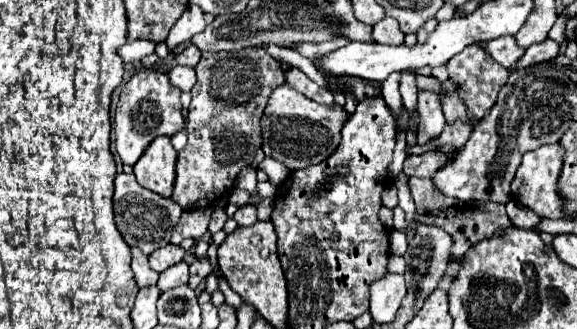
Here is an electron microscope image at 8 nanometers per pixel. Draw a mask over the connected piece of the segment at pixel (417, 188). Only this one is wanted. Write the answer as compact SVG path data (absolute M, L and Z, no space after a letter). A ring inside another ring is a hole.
M412 176L408 180L414 204L416 204L416 218L406 228L406 238L412 240L416 234L416 228L420 224L430 224L446 230L452 236L452 250L450 250L450 262L462 264L464 254L478 242L496 236L502 236L502 232L510 226L510 220L506 216L506 210L502 204L482 204L482 202L462 202L462 200L450 200L448 196L442 196L442 192L434 186L432 178L416 178Z

